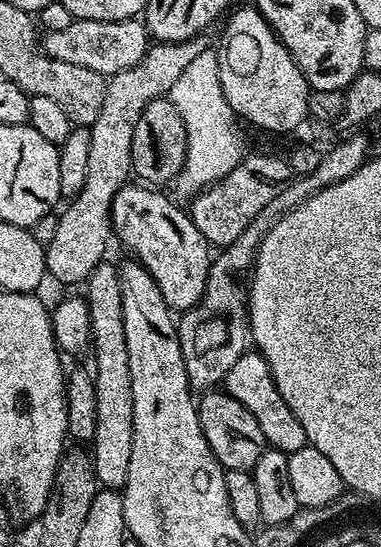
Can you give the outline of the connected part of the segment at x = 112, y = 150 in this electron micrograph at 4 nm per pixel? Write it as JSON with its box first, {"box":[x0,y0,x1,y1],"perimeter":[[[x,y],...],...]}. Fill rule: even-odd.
{"box":[45,37,209,285],"perimeter":[[[193,37],[189,40],[180,40],[174,44],[150,43],[149,49],[127,70],[117,72],[108,77],[105,93],[103,94],[103,106],[99,109],[99,118],[89,128],[91,134],[91,151],[87,158],[87,180],[83,182],[83,190],[79,190],[77,196],[68,201],[65,209],[60,209],[55,226],[55,238],[45,245],[45,271],[50,277],[54,276],[61,284],[84,285],[88,280],[91,270],[99,266],[105,259],[105,251],[111,241],[111,221],[113,219],[113,199],[119,190],[125,187],[130,179],[133,163],[131,162],[131,138],[135,138],[135,122],[139,122],[139,114],[147,106],[147,102],[162,99],[168,93],[175,78],[187,70],[187,65],[201,54],[209,46],[206,37]]]}

